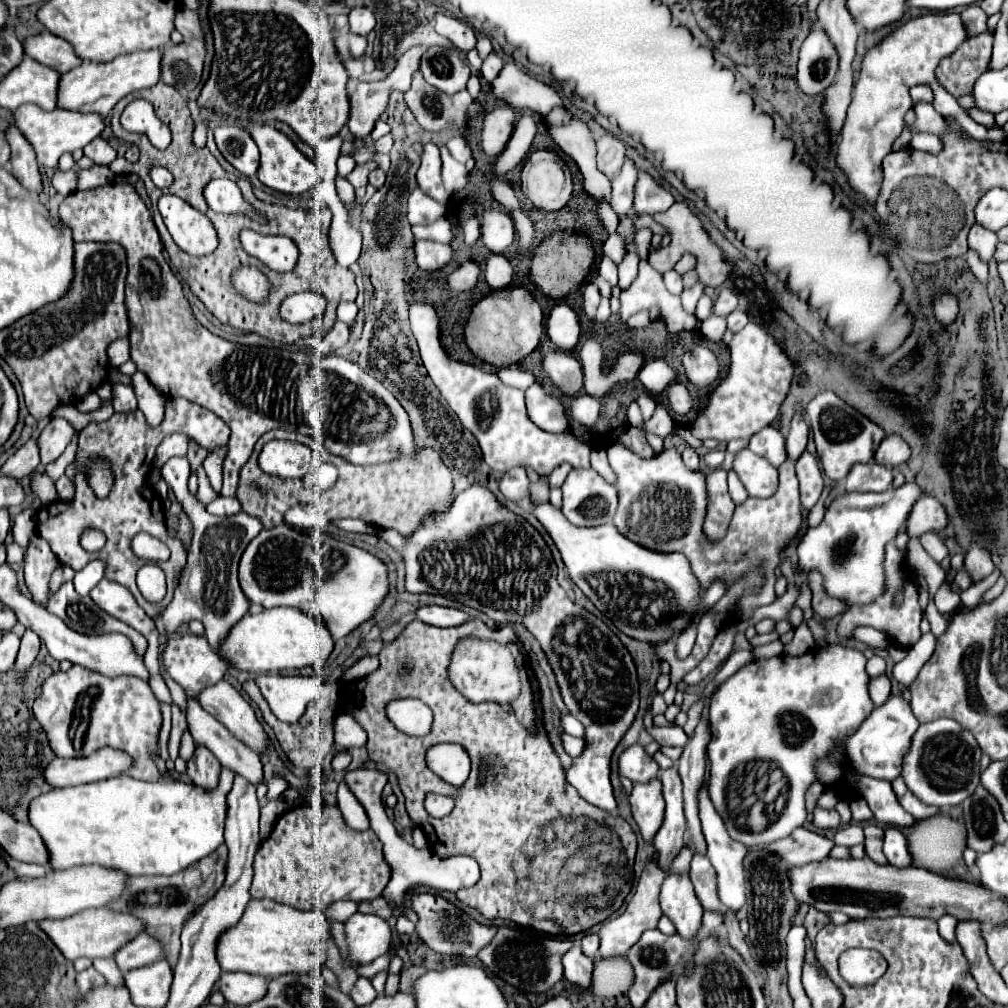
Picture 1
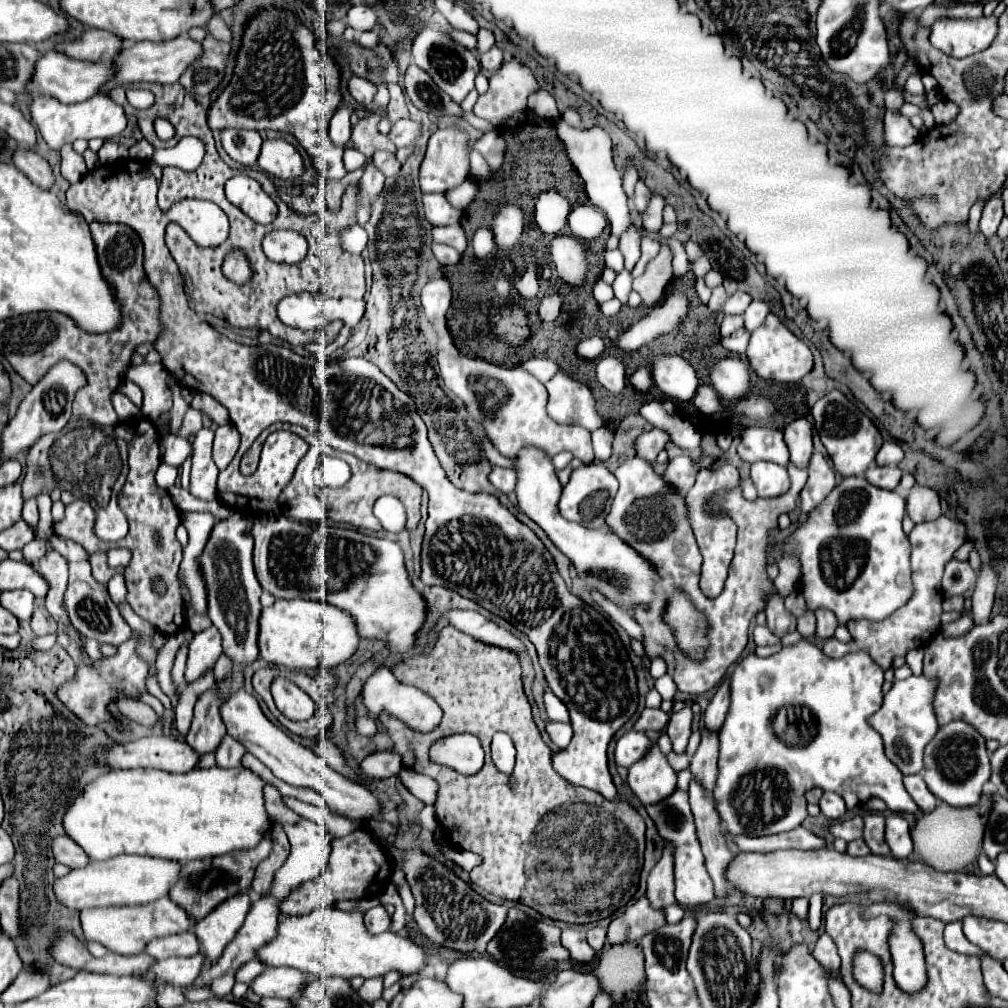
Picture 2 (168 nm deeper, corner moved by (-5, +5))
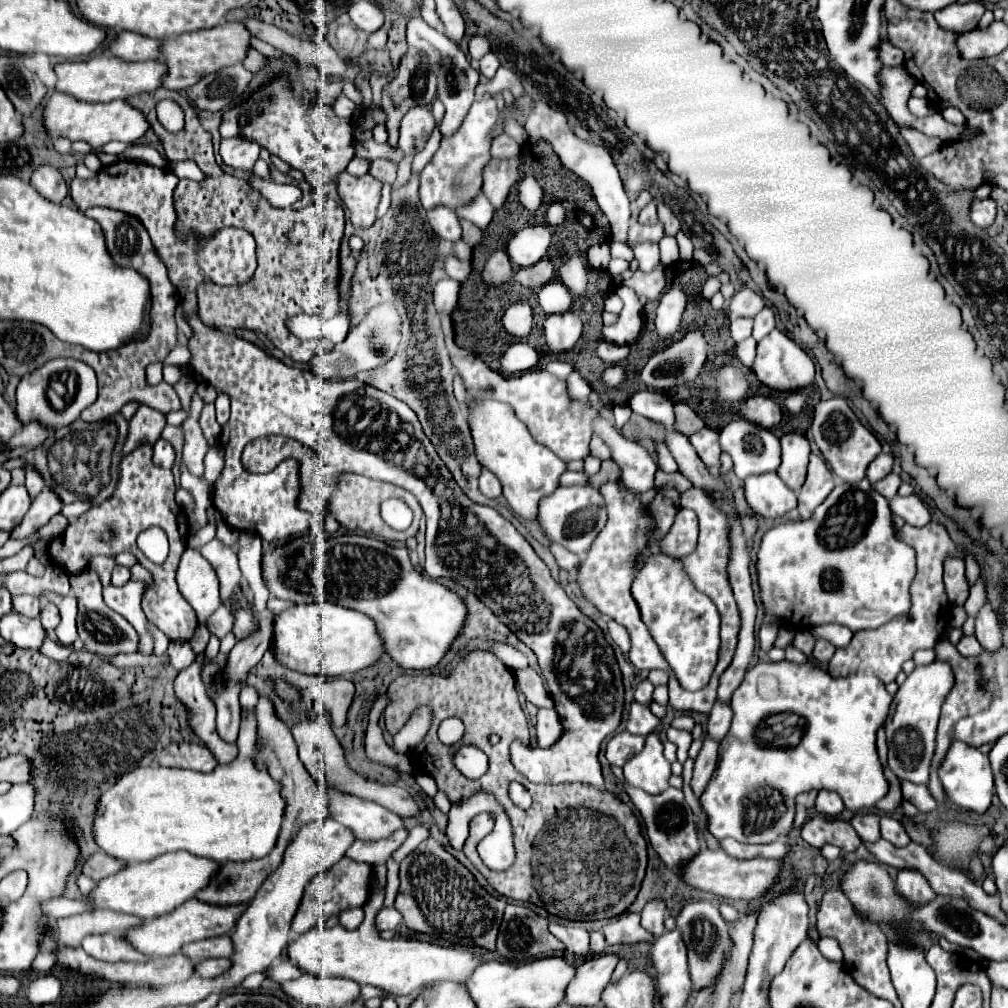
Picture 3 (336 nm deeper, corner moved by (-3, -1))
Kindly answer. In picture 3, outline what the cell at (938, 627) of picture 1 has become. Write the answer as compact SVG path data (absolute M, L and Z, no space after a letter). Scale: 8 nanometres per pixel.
M964 636L960 642L958 642L958 652L962 654L962 656L978 656L980 652L982 652L982 648L980 648L980 644L978 644L978 640L976 640L976 636Z

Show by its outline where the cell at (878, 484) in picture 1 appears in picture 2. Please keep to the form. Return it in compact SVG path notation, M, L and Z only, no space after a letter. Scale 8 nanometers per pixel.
M872 464L864 472L864 478L870 484L884 488L884 490L894 490L900 482L900 476L902 476L902 472L898 466L876 466L876 464Z

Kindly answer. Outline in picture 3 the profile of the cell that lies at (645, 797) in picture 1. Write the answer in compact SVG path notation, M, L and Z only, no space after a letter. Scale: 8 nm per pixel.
M650 732L646 736L644 750L628 760L624 766L624 776L626 782L650 794L660 794L670 786L670 762L662 754L662 742L656 732Z

